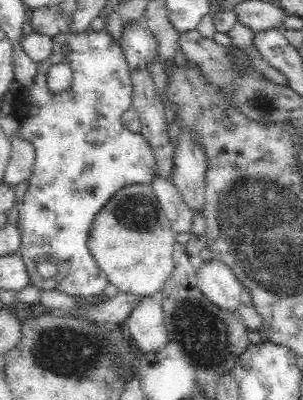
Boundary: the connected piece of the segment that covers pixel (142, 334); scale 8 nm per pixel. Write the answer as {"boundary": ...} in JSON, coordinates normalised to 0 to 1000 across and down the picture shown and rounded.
{"boundary":[[[472,743],[432,775],[406,815],[472,893],[495,893],[551,865],[551,818],[518,743]]]}

